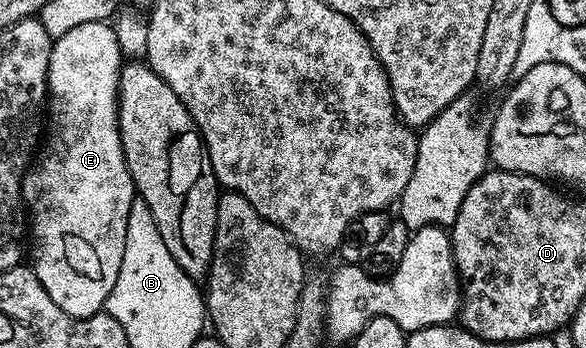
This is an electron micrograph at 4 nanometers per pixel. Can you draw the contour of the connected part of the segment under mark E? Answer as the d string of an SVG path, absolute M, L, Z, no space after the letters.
M107 21L79 24L78 27L70 29L61 38L53 41L52 55L48 65L50 121L46 126L46 141L39 151L34 165L22 179L22 198L26 203L27 213L30 215L30 234L31 237L32 234L36 237L36 262L34 261L36 275L42 288L46 288L46 292L50 292L50 300L54 300L54 304L58 304L58 308L62 308L62 312L66 312L71 318L88 318L92 314L98 314L104 310L104 302L110 296L110 292L118 280L118 268L122 268L122 252L126 252L126 220L130 216L132 199L137 197L136 185L132 182L128 171L120 139L118 85L121 65L122 53L116 39L116 31Z

